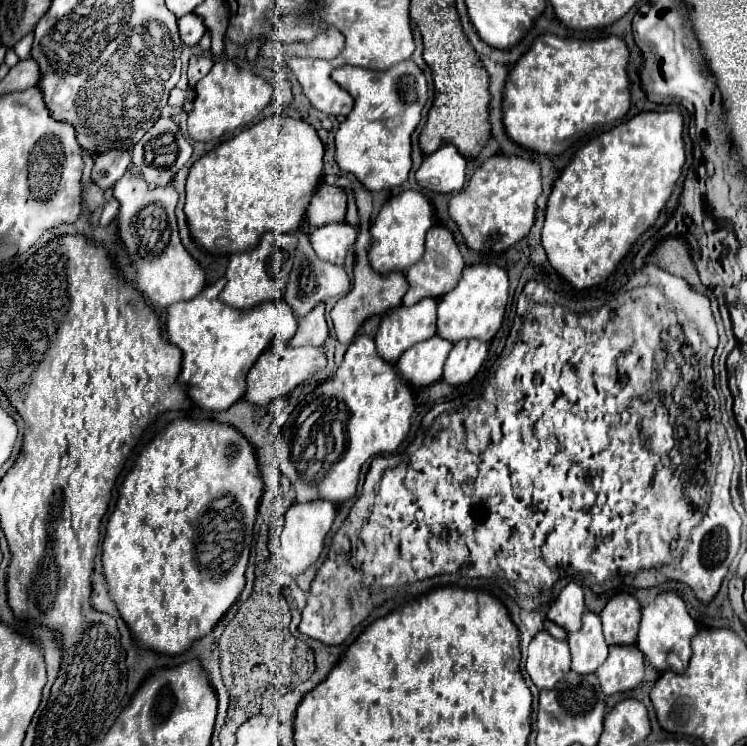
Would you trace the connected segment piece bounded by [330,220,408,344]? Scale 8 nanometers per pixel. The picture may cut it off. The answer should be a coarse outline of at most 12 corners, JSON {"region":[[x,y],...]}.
{"region":[[368,220],[356,240],[352,290],[332,308],[340,344],[358,326],[402,304],[402,272],[368,262]]}

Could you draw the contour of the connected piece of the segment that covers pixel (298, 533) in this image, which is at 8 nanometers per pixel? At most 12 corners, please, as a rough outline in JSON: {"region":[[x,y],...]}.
{"region":[[294,502],[284,514],[278,568],[288,576],[312,566],[336,506]]}

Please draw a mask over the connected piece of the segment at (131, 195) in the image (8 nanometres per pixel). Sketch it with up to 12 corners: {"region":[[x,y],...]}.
{"region":[[128,168],[114,186],[120,238],[154,308],[198,296],[172,186]]}

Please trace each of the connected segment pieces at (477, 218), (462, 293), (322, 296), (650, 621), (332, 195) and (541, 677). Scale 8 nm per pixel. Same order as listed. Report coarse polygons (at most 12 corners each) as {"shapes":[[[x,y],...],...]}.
{"shapes":[[[494,154],[452,196],[468,248],[534,226],[540,164]],[[466,266],[438,302],[438,334],[490,342],[502,326],[508,276]],[[296,234],[284,300],[296,316],[344,296],[350,278],[322,262],[308,234]],[[678,592],[642,608],[636,644],[660,672],[684,672],[698,626]],[[322,182],[306,212],[310,226],[342,222],[346,192]],[[540,630],[526,658],[538,688],[554,688],[570,670],[566,640]]]}

